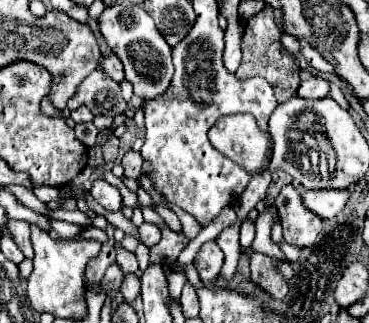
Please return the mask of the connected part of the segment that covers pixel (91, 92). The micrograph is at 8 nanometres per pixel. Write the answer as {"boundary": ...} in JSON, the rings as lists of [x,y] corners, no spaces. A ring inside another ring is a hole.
{"boundary":[[[97,68],[77,86],[77,92],[67,102],[69,110],[77,110],[79,106],[87,106],[95,116],[117,116],[125,112],[127,102],[121,98],[119,84]]]}

